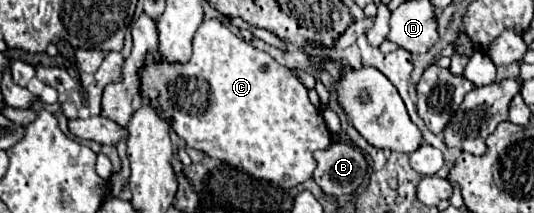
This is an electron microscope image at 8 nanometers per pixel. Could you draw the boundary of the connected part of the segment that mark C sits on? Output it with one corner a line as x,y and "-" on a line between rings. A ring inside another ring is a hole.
206,19
206,21
198,27
196,39
194,39
194,53
192,53
192,57
190,57
188,63
168,63
168,61
162,57
162,53
160,53
158,49
152,49
152,51
146,55
146,61
144,61
142,69
138,71
138,77
140,77
140,95
150,101
152,109
158,111
158,115
160,115
164,121
170,121
170,127
176,131
176,135
178,135
180,139
186,141
188,147
198,149
198,151
206,153
208,157
226,161
226,163
230,163
230,165
234,165
234,167
238,167
238,169
244,169
246,173
250,173
250,175
254,175
254,177
258,177
258,179
266,179
266,181
270,181
270,183
276,183
276,185
282,187
282,189
292,189
292,187
296,187
296,185
308,181
308,179
312,177
314,169
316,169
316,161
314,161
312,153
314,153
316,149
326,149
326,147
332,143
332,133
328,131
326,121
324,121
320,109
310,103
310,99
308,99
308,89
292,75
292,71
290,71
288,67
280,65
280,63
278,63
272,55
268,55
266,51
260,51
260,49
256,49
254,45
246,43
242,37
236,37
220,19

